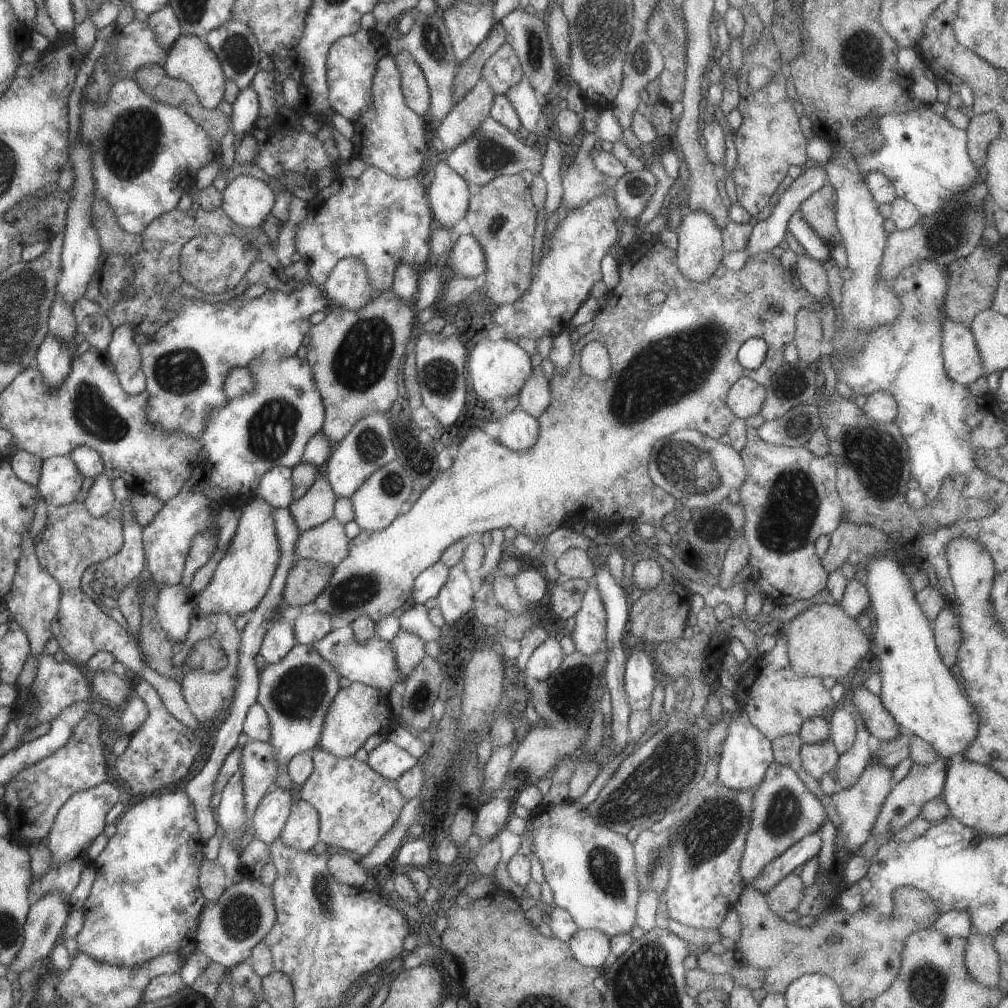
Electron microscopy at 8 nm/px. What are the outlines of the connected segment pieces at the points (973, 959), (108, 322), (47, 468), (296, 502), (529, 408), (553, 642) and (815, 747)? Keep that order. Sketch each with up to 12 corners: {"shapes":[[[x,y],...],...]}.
{"shapes":[[[971,932],[964,963],[971,978],[997,988],[1000,958],[992,935]],[[86,296],[74,309],[78,338],[107,352],[115,328],[108,311]],[[70,455],[44,461],[39,490],[49,506],[81,496],[85,476]],[[317,472],[288,506],[297,530],[333,517],[336,498]],[[541,367],[531,368],[517,407],[536,419],[550,402]],[[547,637],[524,669],[530,682],[546,680],[561,664],[559,640]],[[828,740],[802,744],[803,770],[821,782],[833,778],[837,754]]]}

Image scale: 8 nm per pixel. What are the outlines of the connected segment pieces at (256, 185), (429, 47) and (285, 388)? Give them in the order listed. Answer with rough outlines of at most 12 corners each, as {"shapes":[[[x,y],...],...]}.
{"shapes":[[[249,175],[227,181],[220,207],[236,225],[270,216],[273,192]],[[417,12],[389,56],[406,50],[424,74],[427,119],[440,123],[454,105],[458,62],[438,12]],[[246,365],[254,389],[201,436],[208,486],[231,508],[260,478],[302,461],[322,430],[311,367]]]}

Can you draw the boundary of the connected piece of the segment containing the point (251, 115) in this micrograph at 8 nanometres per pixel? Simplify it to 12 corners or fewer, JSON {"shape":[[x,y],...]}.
{"shape":[[251,85],[232,102],[231,130],[238,145],[258,117],[258,96]]}

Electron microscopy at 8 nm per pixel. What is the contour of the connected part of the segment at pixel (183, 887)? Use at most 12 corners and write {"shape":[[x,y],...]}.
{"shape":[[180,788],[120,814],[79,951],[196,950],[204,856]]}

